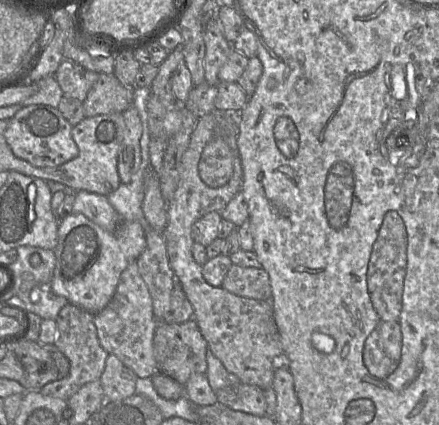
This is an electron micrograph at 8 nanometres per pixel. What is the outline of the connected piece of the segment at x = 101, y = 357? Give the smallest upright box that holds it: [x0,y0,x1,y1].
[40,303,109,400]

